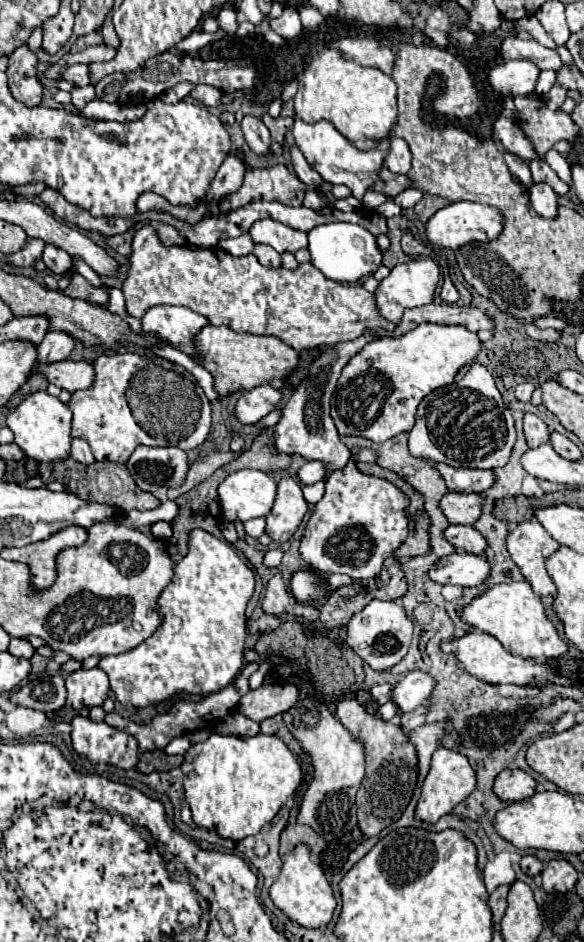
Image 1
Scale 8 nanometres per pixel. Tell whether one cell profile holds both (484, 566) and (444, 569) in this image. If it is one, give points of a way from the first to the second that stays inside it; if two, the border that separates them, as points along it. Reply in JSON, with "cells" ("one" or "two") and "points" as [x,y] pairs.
{"cells":"one","points":[[464,563]]}

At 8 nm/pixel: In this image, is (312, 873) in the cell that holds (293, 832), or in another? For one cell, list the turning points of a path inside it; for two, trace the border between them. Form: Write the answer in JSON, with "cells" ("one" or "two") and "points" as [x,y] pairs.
{"cells":"two","points":[[283,857],[291,852],[296,845],[307,843],[312,850],[313,856],[316,858]]}

